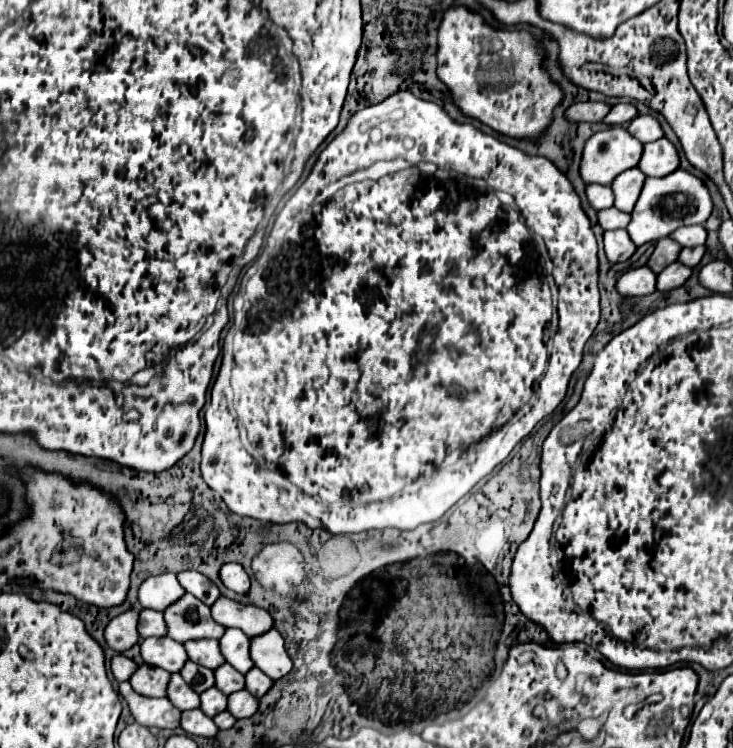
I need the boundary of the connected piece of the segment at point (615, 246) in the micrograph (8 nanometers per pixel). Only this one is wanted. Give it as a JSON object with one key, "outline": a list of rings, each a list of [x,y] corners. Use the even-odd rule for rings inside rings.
{"outline":[[[611,230],[611,232],[605,232],[603,242],[605,242],[607,260],[609,260],[611,264],[615,264],[615,262],[625,262],[625,260],[629,260],[629,258],[633,256],[633,252],[635,252],[635,246],[633,246],[633,242],[629,240],[627,230]]]}

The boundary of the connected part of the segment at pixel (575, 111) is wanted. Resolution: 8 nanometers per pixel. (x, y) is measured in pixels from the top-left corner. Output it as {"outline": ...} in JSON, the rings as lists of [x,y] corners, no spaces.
{"outline":[[[575,102],[567,108],[565,118],[569,122],[601,122],[607,112],[607,102]]]}

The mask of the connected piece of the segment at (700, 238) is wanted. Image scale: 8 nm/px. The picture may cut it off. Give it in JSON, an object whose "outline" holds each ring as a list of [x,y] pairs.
{"outline":[[[681,226],[673,234],[669,234],[669,238],[681,246],[701,246],[705,244],[707,232],[703,226]]]}

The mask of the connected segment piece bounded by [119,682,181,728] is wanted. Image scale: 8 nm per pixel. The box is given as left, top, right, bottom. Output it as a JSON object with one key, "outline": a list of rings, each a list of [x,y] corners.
{"outline":[[[129,682],[119,684],[119,694],[125,698],[135,722],[141,726],[155,728],[177,728],[181,710],[177,710],[167,698],[149,698],[137,694]]]}

